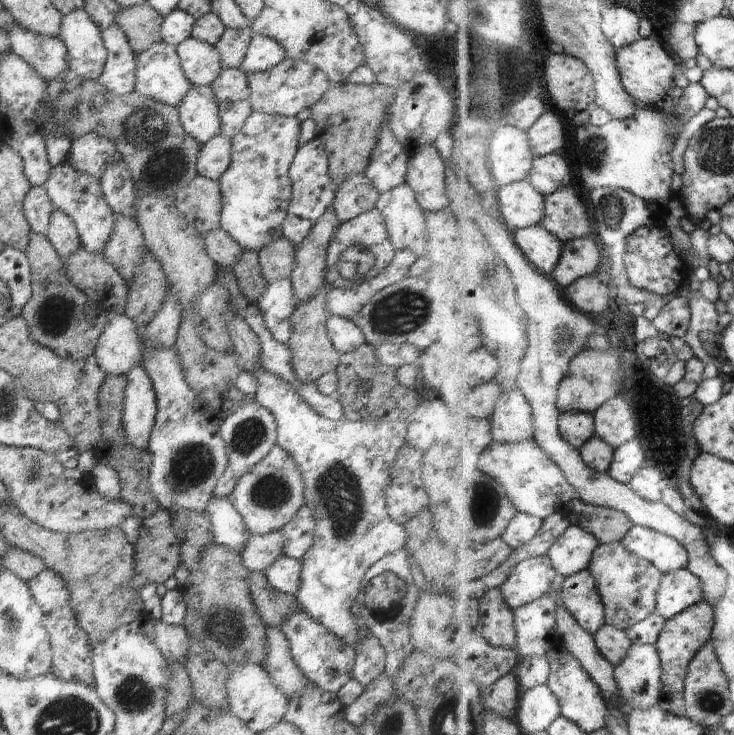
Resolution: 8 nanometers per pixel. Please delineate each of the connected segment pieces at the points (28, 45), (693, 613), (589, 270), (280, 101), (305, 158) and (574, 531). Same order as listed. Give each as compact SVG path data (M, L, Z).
M24 26L8 28L10 46L22 60L30 64L47 82L58 80L69 69L67 48L59 37L40 36Z
M704 600L694 607L687 608L674 619L670 619L666 628L664 628L664 632L662 632L662 636L655 644L664 662L664 700L661 706L668 712L676 713L682 717L687 716L687 700L684 696L687 691L687 676L691 671L691 664L696 655L711 642L716 619L715 606L708 600Z
M584 237L565 243L564 260L556 268L556 280L562 286L572 286L582 276L592 276L602 264L602 250L594 238Z
M292 58L284 59L266 72L252 72L247 75L247 79L250 88L248 100L252 110L283 117L294 117L298 113L307 112L334 85L319 68L304 60L292 60Z
M315 137L298 147L296 154L290 164L288 174L292 181L292 192L290 204L287 208L287 216L282 223L282 232L293 245L302 242L312 226L328 208L333 206L335 192L338 186L335 180L328 176L329 160L327 159L322 142Z
M572 523L566 534L549 552L560 579L588 570L600 545L601 542L594 533Z

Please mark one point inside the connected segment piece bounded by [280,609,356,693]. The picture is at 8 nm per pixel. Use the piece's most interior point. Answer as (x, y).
(327, 661)

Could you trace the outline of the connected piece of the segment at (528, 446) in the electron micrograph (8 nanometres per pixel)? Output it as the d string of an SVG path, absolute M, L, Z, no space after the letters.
M536 438L514 444L498 444L494 442L482 455L481 469L508 492L510 500L516 504L519 512L542 517L544 520L555 515L558 510L578 498L577 488L568 480L563 468L540 446Z

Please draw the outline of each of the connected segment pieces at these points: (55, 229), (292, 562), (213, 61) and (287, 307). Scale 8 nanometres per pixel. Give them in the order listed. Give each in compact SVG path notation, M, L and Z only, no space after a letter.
M56 208L52 212L46 236L62 260L72 256L81 245L74 221Z
M280 556L270 568L266 568L266 580L276 590L280 592L296 596L300 584L300 574L302 568L298 559Z
M192 36L176 47L180 64L191 86L210 86L222 72L215 46Z
M291 279L267 283L266 290L256 305L272 338L287 345L292 336L292 313L297 305Z

